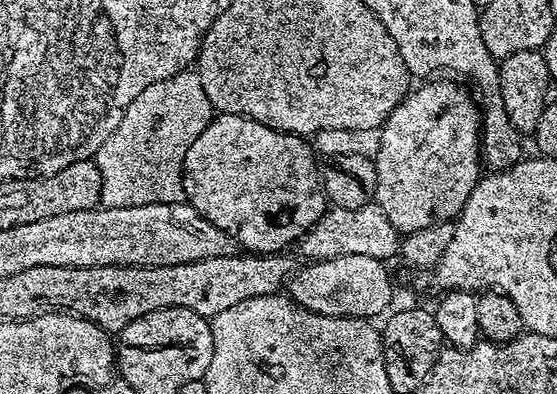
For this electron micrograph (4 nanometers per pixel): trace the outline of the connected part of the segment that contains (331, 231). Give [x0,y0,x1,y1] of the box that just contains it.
[297,205,400,261]

